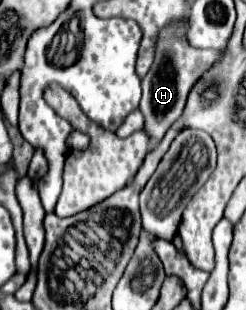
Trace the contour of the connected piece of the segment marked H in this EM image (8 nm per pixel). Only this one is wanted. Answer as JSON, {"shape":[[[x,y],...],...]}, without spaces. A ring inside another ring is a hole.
{"shape":[[[182,21],[176,25],[168,25],[168,29],[160,29],[160,37],[156,43],[156,53],[154,53],[154,63],[152,69],[146,73],[142,79],[142,101],[140,101],[140,111],[144,115],[144,129],[152,137],[152,143],[158,143],[168,127],[182,115],[186,97],[192,89],[192,85],[198,81],[198,77],[214,63],[220,59],[220,51],[208,51],[208,49],[196,49],[184,41],[182,31]]]}

